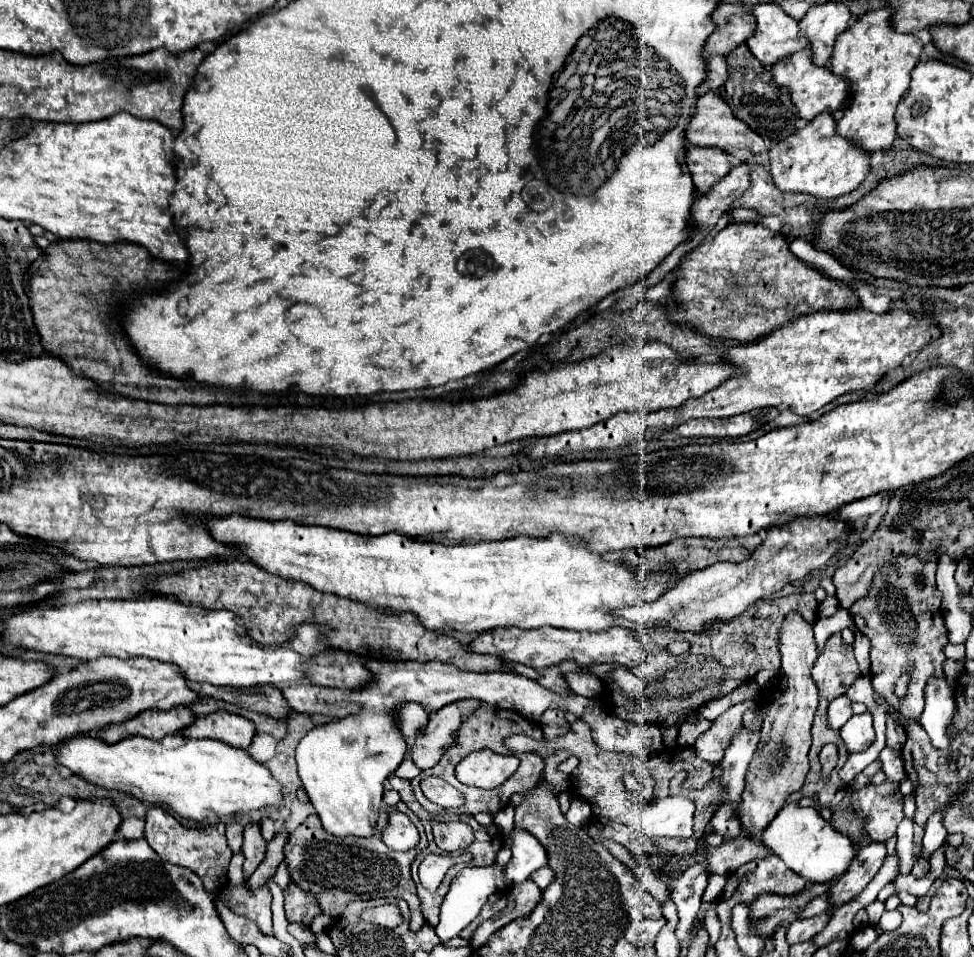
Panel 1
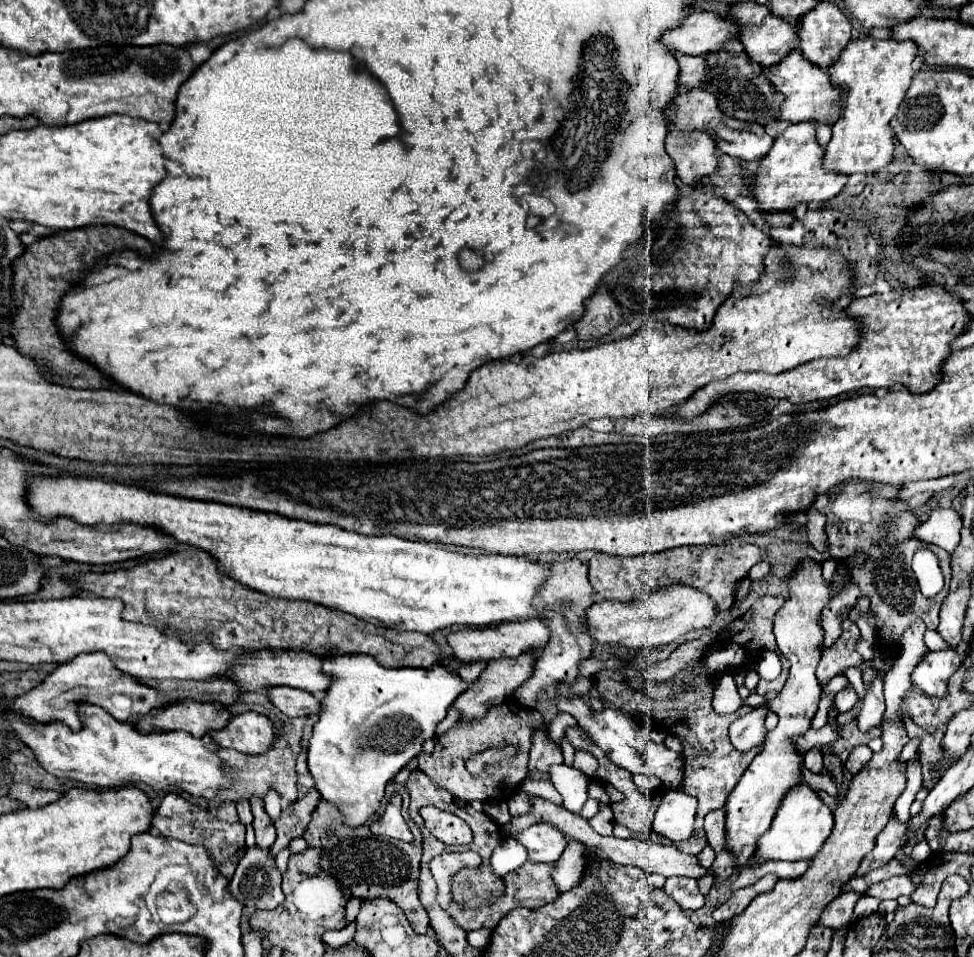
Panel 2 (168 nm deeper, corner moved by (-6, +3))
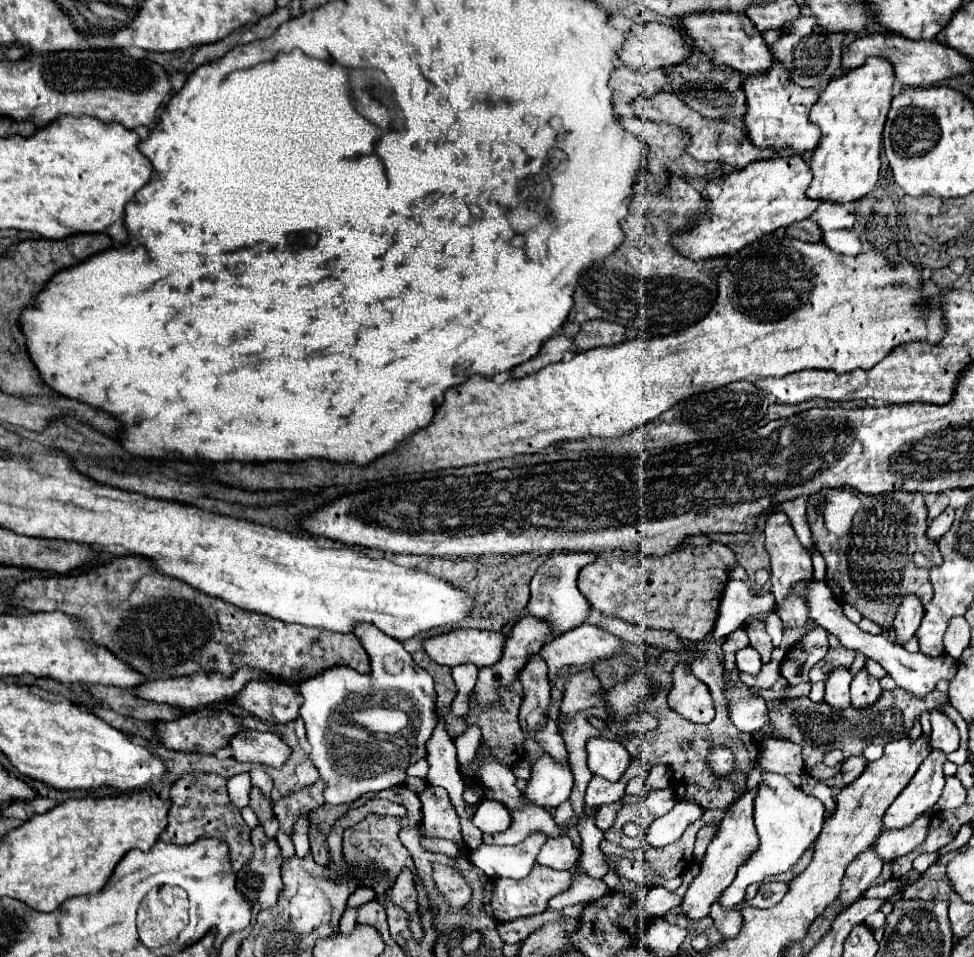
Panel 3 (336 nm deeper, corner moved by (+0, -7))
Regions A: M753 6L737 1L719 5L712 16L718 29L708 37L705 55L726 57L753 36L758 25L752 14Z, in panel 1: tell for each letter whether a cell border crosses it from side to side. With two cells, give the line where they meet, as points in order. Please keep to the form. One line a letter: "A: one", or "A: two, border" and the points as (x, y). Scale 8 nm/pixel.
A: one

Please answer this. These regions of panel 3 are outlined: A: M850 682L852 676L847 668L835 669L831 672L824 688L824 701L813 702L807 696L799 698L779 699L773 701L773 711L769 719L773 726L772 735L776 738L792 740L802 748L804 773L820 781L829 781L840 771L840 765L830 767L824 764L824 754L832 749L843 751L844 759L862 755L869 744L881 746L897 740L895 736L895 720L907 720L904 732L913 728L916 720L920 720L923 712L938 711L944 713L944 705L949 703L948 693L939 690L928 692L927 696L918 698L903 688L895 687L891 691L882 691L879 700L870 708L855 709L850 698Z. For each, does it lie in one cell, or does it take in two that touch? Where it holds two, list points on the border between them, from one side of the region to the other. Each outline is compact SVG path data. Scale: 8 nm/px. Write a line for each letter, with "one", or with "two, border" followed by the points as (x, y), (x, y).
A: two, border (824, 701), (834, 709), (851, 706)

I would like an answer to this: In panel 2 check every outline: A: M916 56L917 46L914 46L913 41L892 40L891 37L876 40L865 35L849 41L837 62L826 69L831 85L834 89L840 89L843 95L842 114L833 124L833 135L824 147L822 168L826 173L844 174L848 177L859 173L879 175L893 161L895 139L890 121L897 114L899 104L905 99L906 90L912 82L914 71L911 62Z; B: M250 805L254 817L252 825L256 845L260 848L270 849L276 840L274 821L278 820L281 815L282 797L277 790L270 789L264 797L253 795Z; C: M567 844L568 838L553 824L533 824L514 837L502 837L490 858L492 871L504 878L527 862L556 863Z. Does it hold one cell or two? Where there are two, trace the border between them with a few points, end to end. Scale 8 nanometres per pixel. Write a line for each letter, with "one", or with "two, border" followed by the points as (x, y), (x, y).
A: one
B: two, border (263, 797), (264, 810), (274, 820)
C: two, border (514, 836), (525, 848), (528, 861)

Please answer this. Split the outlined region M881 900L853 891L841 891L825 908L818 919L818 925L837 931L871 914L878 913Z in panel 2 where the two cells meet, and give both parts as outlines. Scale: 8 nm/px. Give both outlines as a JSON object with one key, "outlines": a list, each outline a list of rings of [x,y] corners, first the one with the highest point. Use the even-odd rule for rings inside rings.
{"outlines":[[[[841,891],[837,898],[834,898],[825,908],[818,919],[818,925],[826,926],[837,931],[841,928],[848,928],[852,923],[853,909],[861,898],[862,894],[853,891]]],[[[862,895],[853,909],[852,923],[855,922],[855,920],[859,920],[859,918],[878,913],[880,902],[881,900],[879,900],[879,898]]]]}

